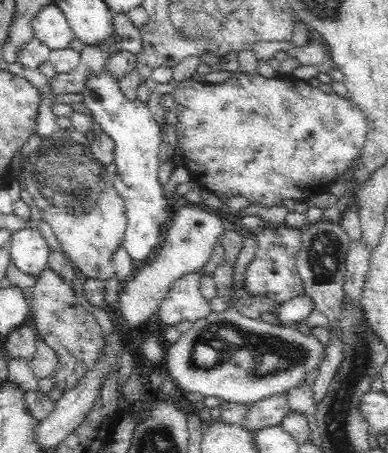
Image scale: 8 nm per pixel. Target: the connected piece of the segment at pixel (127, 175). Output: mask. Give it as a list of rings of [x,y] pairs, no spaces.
[[[106,67],[86,79],[81,94],[94,121],[114,140],[114,163],[117,166],[116,176],[113,177],[115,191],[125,203],[125,238],[122,246],[126,248],[136,266],[142,266],[152,251],[160,245],[160,229],[170,221],[171,200],[164,196],[164,187],[159,181],[158,149],[162,143],[162,132],[157,121],[152,117],[147,102],[138,98],[128,99],[120,82],[106,71]]]

